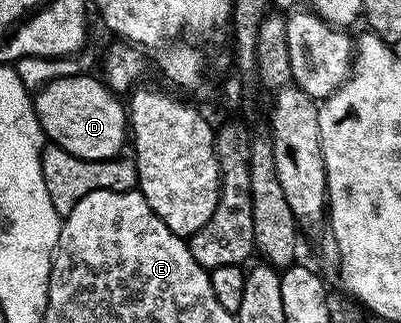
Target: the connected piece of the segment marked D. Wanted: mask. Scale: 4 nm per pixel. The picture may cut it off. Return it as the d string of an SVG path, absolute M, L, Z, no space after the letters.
M84 72L65 76L61 80L53 80L45 84L34 95L35 115L41 124L43 133L48 143L65 148L78 158L85 160L109 160L110 158L120 157L124 153L123 145L129 142L129 114L119 103L120 95L107 85L106 81L98 77L90 78L90 73Z

